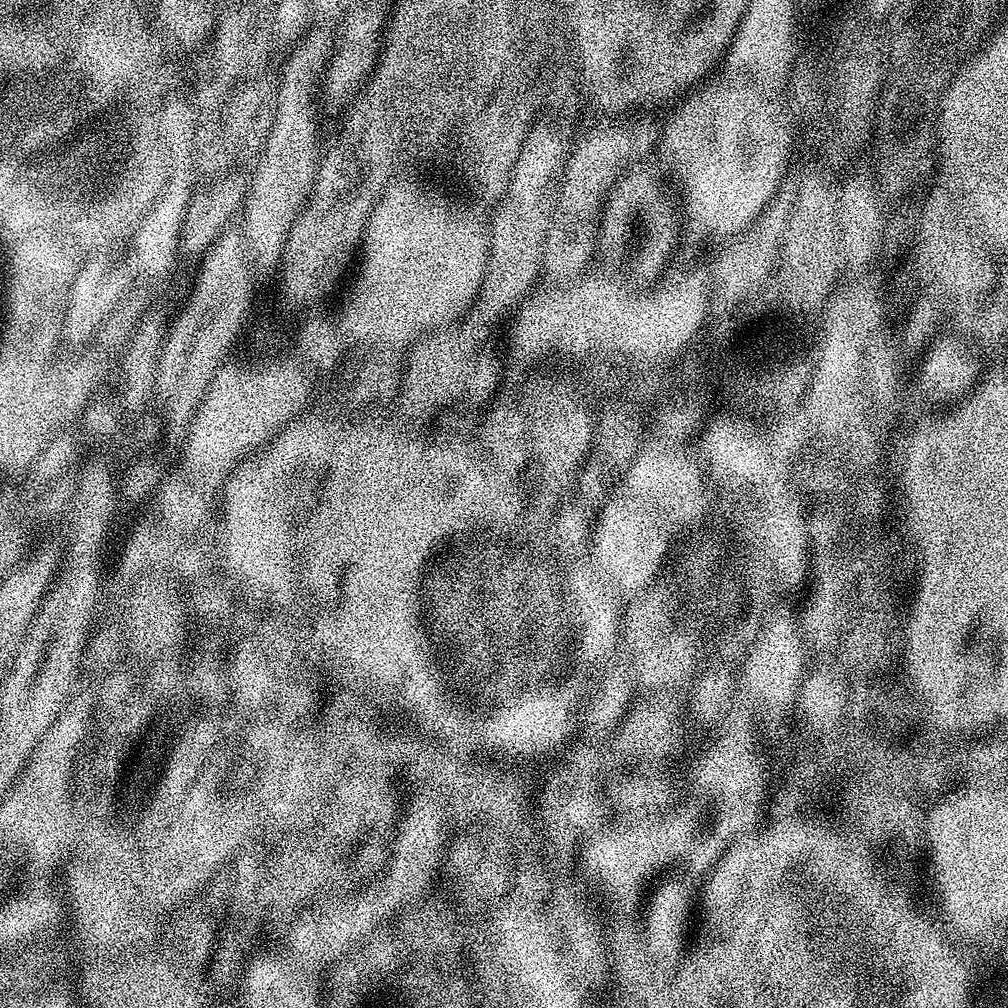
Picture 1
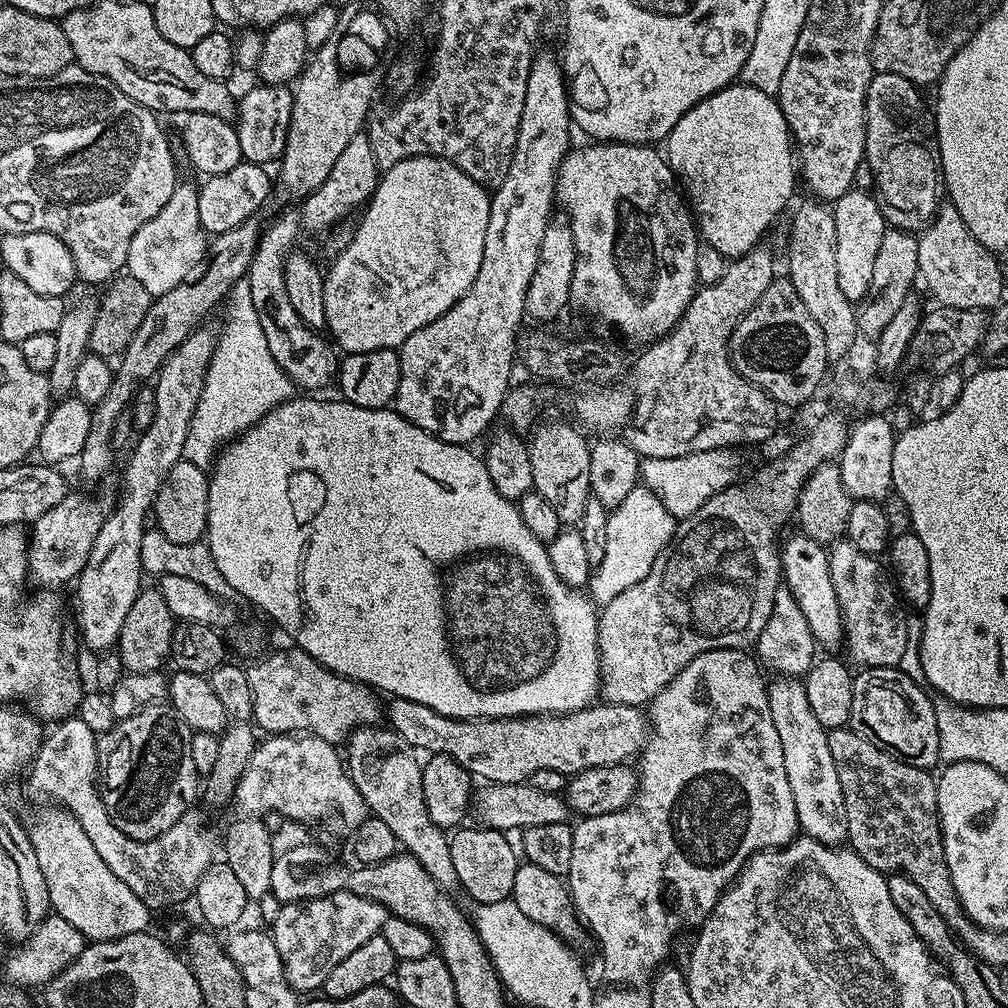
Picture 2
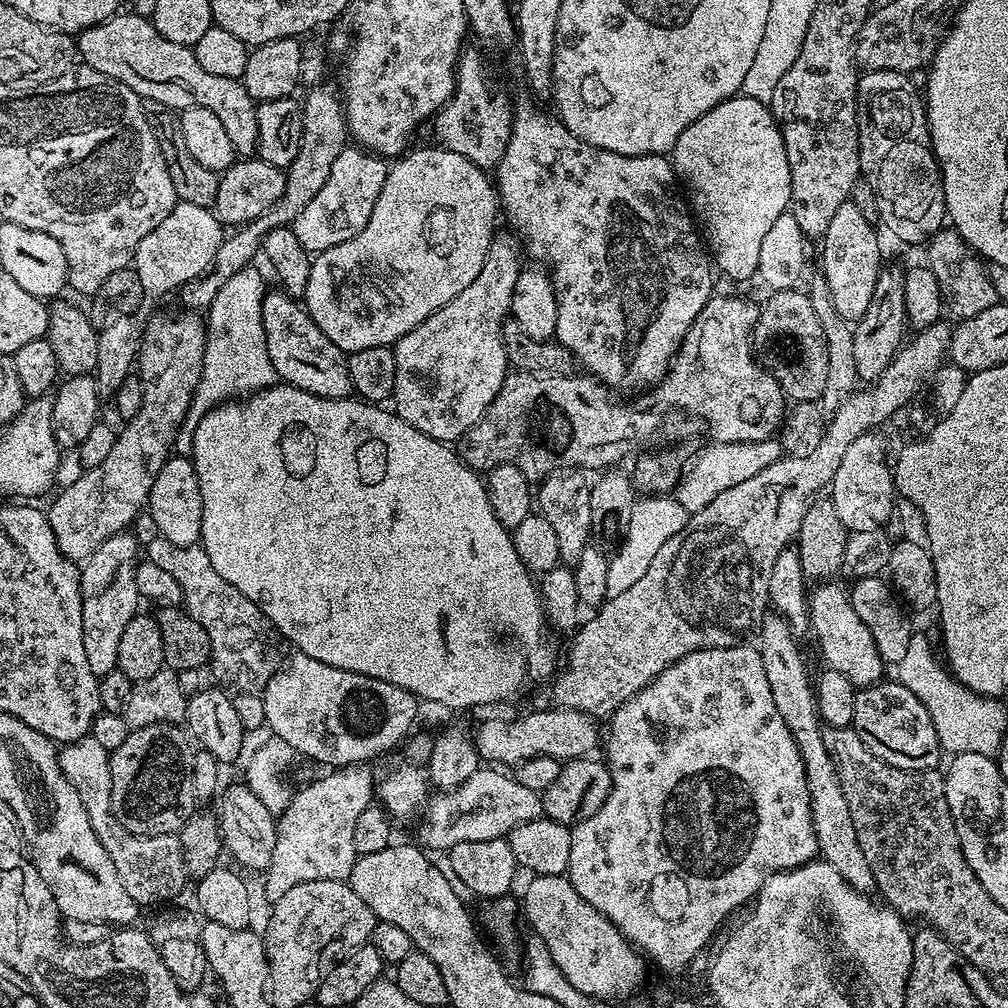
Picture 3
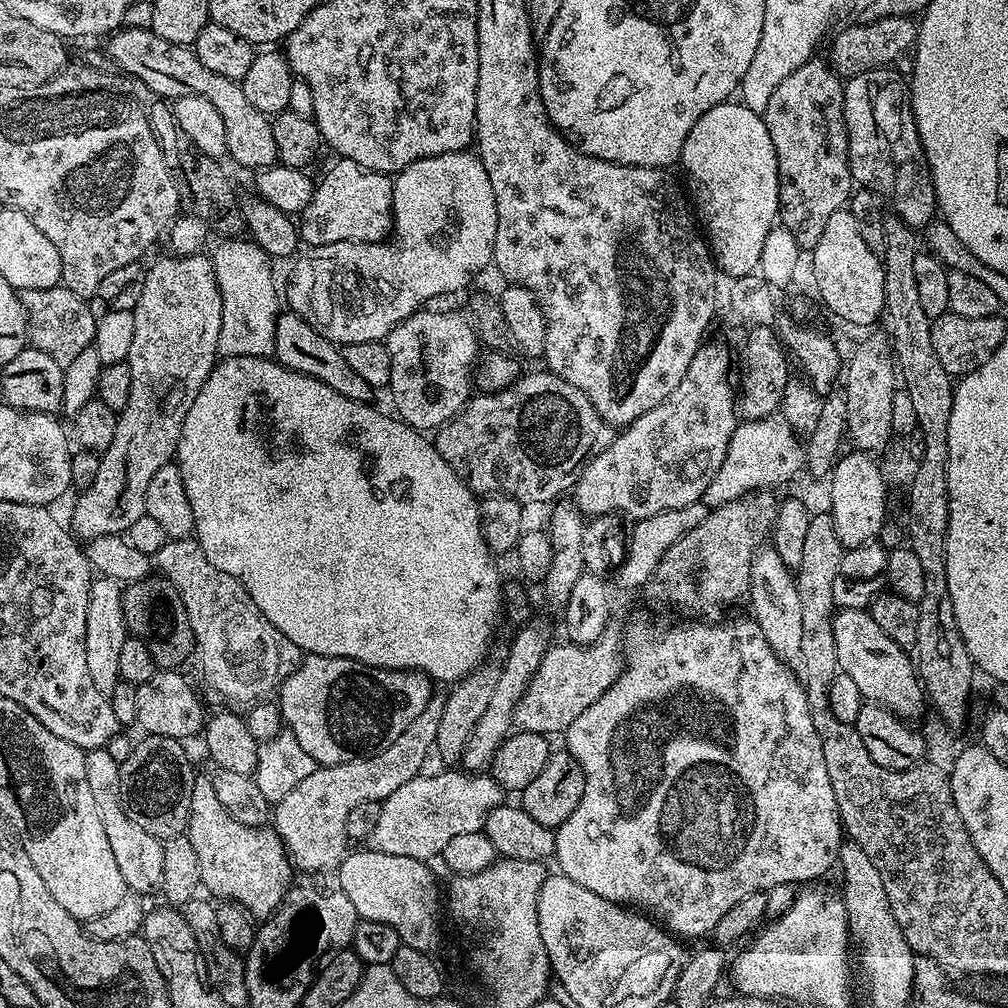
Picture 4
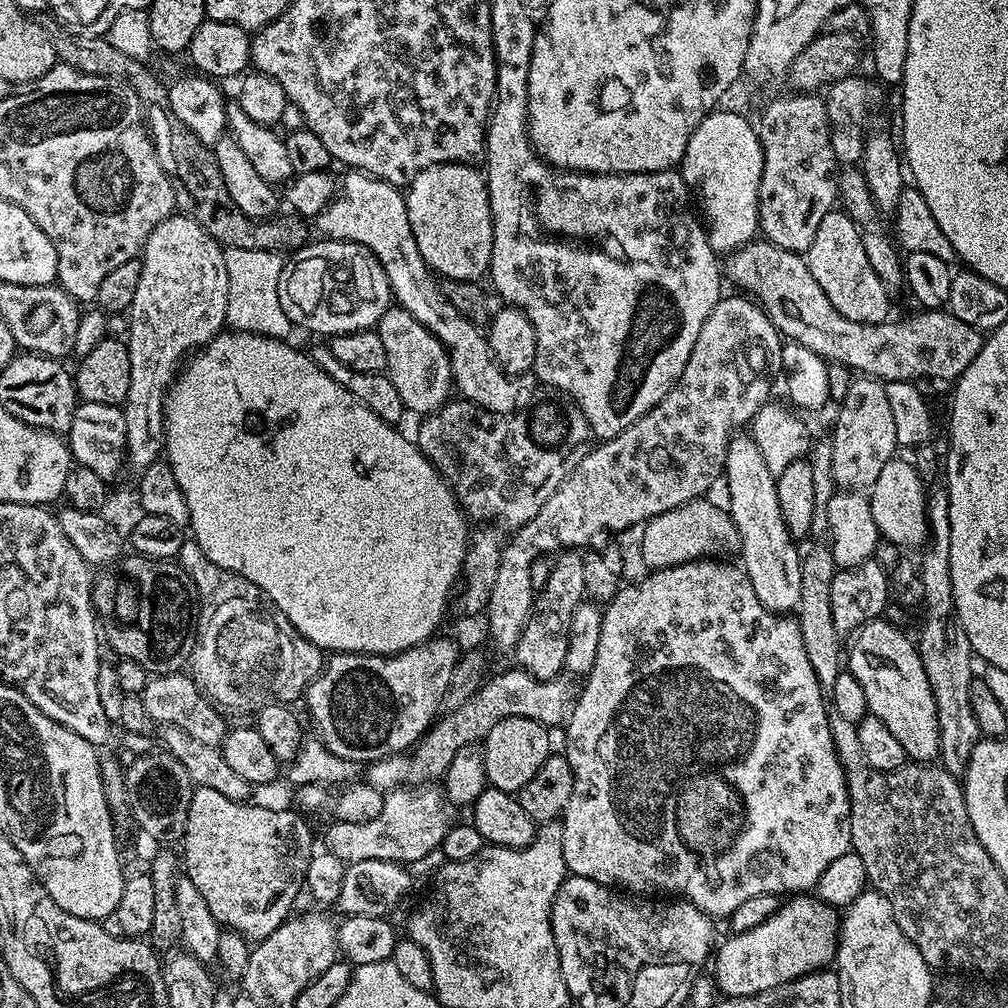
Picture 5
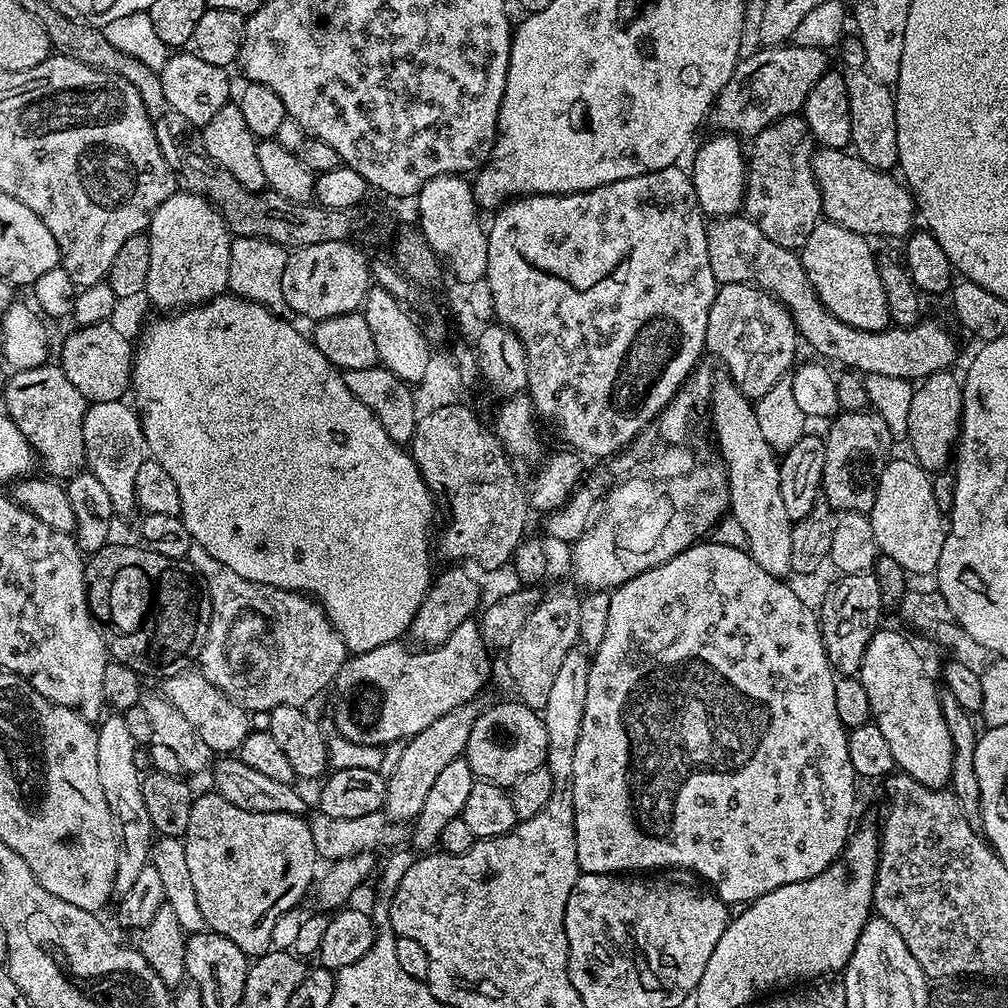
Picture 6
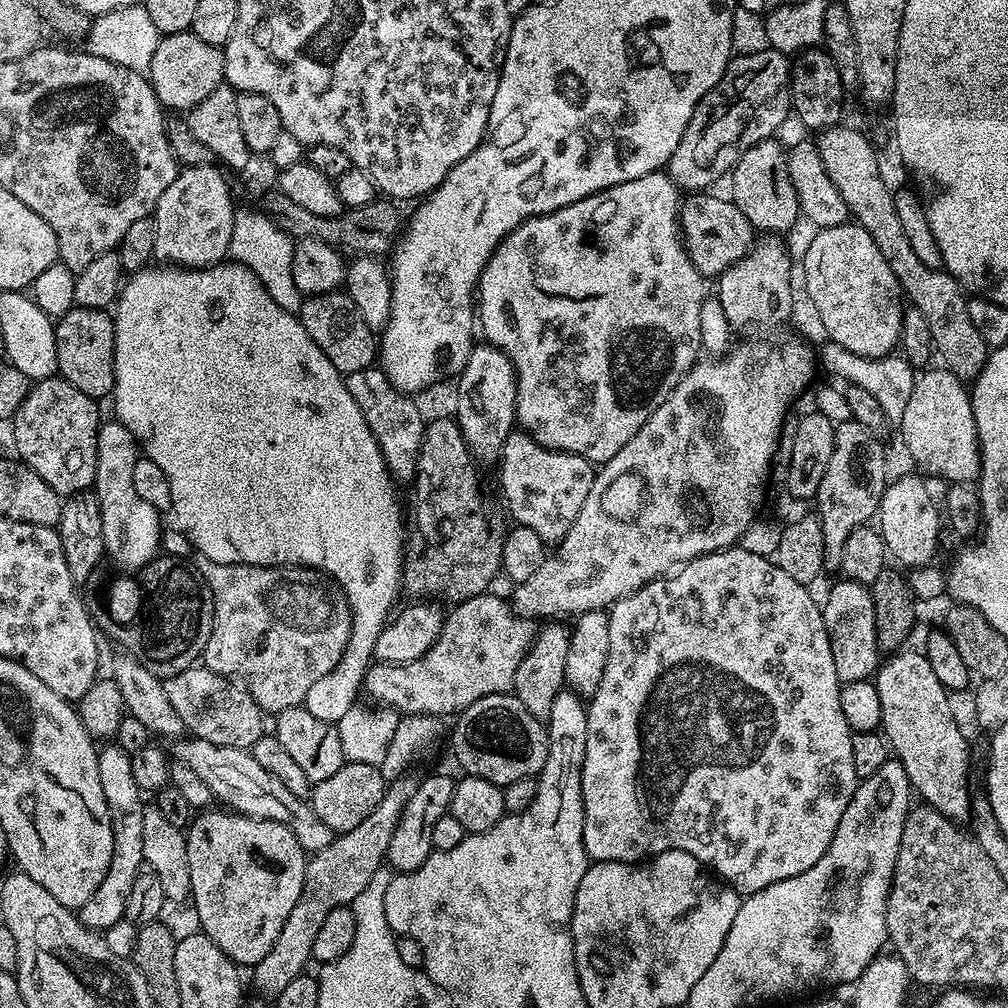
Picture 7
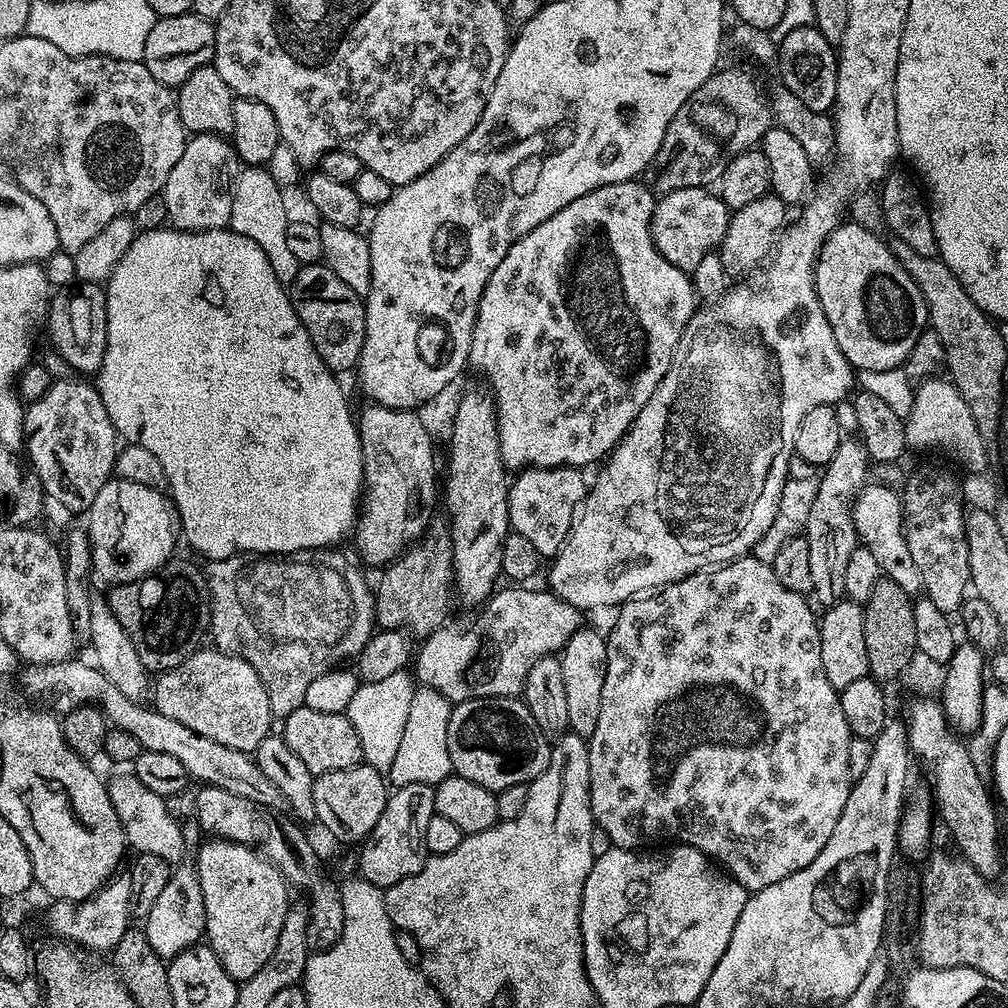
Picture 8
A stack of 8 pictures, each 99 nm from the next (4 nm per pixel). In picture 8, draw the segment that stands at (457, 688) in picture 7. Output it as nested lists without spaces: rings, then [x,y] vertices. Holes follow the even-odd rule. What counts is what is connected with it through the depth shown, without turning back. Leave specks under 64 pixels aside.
[[[520,586],[501,587],[499,591],[488,597],[486,603],[479,609],[480,617],[468,629],[459,628],[449,623],[434,634],[430,634],[423,641],[420,653],[415,653],[414,676],[425,688],[438,691],[451,702],[465,700],[483,701],[484,696],[516,696],[519,697],[524,690],[526,674],[539,660],[559,653],[567,644],[570,637],[581,627],[581,613],[571,608],[564,600],[553,596],[551,591],[531,592],[528,588]]]

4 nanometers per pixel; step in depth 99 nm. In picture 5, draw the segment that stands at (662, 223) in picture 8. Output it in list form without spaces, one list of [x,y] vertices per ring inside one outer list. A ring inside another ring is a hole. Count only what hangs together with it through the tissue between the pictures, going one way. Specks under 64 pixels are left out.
[[[757,238],[751,244],[744,244],[737,252],[731,253],[727,260],[727,279],[729,276],[740,287],[737,289],[747,293],[767,312],[772,324],[785,341],[806,346],[806,350],[814,350],[814,354],[818,354],[823,360],[841,364],[853,373],[871,376],[881,382],[892,380],[916,382],[920,380],[919,376],[933,376],[936,380],[955,382],[966,370],[966,366],[970,366],[970,362],[978,358],[982,332],[962,322],[961,318],[956,318],[949,310],[920,310],[917,311],[917,316],[912,316],[909,320],[900,320],[897,324],[850,322],[850,318],[838,314],[830,298],[822,294],[822,286],[818,286],[814,274],[810,274],[807,259],[801,253],[782,250],[763,238]]]

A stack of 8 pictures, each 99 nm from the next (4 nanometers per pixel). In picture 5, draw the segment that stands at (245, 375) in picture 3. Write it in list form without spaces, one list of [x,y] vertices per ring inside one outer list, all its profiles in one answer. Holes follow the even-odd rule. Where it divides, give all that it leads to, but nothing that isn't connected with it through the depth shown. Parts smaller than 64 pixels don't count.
[[[224,248],[224,257],[228,279],[227,323],[237,332],[253,332],[276,340],[288,340],[294,326],[290,318],[286,318],[282,302],[278,302],[278,282],[284,269],[281,253]]]

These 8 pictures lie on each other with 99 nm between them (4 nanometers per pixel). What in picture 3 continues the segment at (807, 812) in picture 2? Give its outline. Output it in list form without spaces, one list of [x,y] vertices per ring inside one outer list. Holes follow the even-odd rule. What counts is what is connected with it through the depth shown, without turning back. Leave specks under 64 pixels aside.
[[[768,614],[760,621],[759,636],[758,651],[762,658],[762,670],[766,670],[766,682],[770,682],[774,706],[778,706],[778,714],[782,714],[782,722],[786,722],[804,763],[812,825],[819,855],[827,864],[834,866],[838,874],[842,874],[842,878],[850,887],[858,892],[871,893],[875,889],[876,879],[866,862],[866,854],[862,854],[858,846],[858,834],[854,834],[850,808],[846,806],[846,796],[840,789],[832,759],[822,746],[822,721],[816,715],[814,684],[810,676],[808,680],[808,668],[800,657],[797,633],[793,632],[792,627],[782,617]]]

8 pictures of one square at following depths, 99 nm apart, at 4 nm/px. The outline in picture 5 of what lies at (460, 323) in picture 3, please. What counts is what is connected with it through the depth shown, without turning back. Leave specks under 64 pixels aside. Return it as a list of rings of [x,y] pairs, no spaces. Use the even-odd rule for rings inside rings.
[[[390,306],[386,314],[382,314],[378,331],[382,346],[386,346],[386,375],[394,382],[398,398],[402,398],[405,409],[409,413],[427,414],[437,412],[442,405],[448,403],[454,385],[450,358],[442,342],[438,342],[438,338],[430,334],[422,322],[415,320],[405,308],[399,306]]]

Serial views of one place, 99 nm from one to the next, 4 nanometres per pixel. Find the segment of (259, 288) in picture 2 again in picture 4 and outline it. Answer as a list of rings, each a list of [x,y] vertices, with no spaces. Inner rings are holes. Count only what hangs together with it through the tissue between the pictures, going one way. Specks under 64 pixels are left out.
[[[284,310],[276,317],[274,358],[279,364],[290,370],[300,372],[310,378],[318,378],[318,382],[326,382],[326,386],[330,386],[330,390],[338,390],[338,394],[342,394],[346,398],[365,402],[373,399],[371,396],[374,396],[374,389],[354,370],[350,370],[346,358],[342,358],[340,348],[332,341],[322,338],[322,334],[318,334],[318,330],[311,328],[294,311]]]

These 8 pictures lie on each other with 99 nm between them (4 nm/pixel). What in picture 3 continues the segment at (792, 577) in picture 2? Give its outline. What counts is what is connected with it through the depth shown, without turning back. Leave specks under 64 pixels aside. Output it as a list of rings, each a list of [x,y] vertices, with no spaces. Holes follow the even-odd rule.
[[[820,582],[815,589],[811,589],[808,597],[808,616],[811,635],[816,635],[816,644],[820,652],[825,656],[827,667],[838,670],[838,674],[846,674],[850,682],[855,684],[857,689],[867,688],[869,684],[881,683],[880,676],[886,671],[886,665],[878,654],[878,646],[874,642],[874,634],[858,618],[854,610],[849,593],[844,592],[832,582]]]

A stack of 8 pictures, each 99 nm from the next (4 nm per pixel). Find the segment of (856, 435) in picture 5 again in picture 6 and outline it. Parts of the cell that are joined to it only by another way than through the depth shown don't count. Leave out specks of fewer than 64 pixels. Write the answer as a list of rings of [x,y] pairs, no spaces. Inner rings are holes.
[[[865,410],[863,412],[841,411],[828,426],[828,436],[823,437],[826,462],[822,496],[828,500],[828,505],[834,510],[868,514],[874,506],[879,476],[886,463],[884,451],[890,444],[887,424],[876,412]]]

